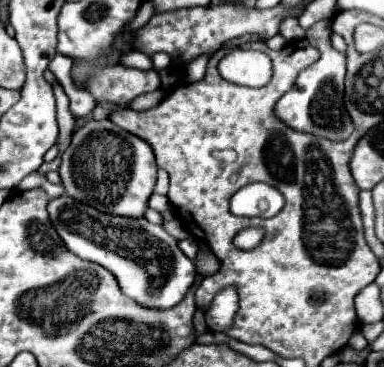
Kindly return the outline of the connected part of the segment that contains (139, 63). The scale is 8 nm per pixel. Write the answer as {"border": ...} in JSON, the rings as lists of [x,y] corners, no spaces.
{"border":[[[126,51],[120,55],[120,65],[134,67],[134,69],[154,69],[152,59],[148,55],[142,55],[140,51]]]}

